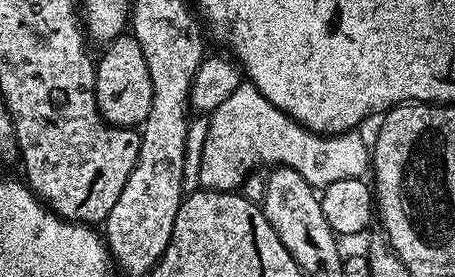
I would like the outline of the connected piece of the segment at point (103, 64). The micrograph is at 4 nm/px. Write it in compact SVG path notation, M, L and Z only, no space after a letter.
M121 34L110 41L101 52L104 53L95 61L95 94L96 105L102 118L106 123L119 128L136 128L143 125L152 105L152 83L150 70L146 70L146 58L142 55L142 46L138 46L135 36Z

